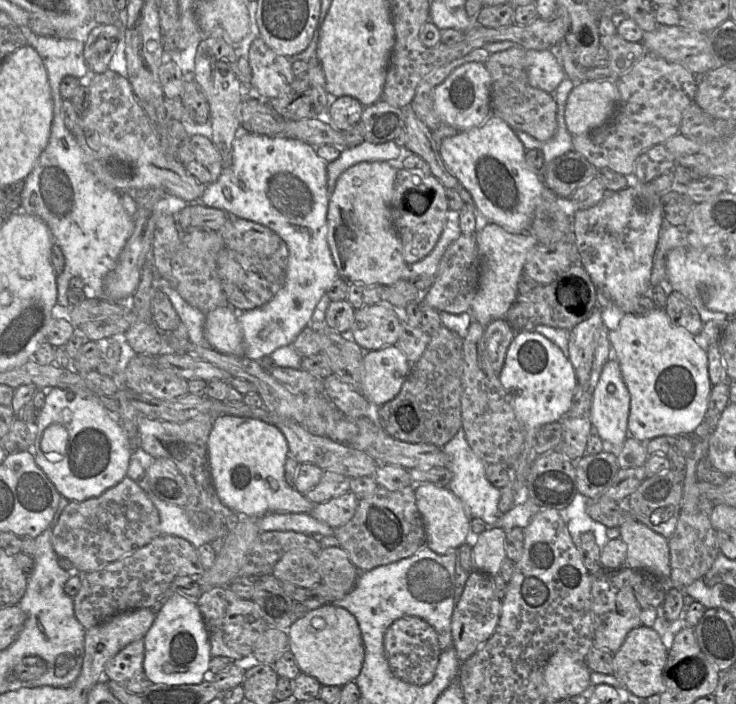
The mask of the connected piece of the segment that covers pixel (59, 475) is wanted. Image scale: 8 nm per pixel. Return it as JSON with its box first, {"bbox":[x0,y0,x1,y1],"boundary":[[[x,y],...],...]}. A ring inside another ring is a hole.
{"bbox":[32,389,132,501],"boundary":[[[62,389],[47,390],[46,403],[40,412],[37,434],[32,446],[36,464],[43,470],[61,496],[69,501],[84,501],[103,494],[126,477],[132,451],[122,425],[96,397],[80,397]],[[53,424],[66,428],[68,449],[59,461],[50,461],[41,449],[44,431]]]}

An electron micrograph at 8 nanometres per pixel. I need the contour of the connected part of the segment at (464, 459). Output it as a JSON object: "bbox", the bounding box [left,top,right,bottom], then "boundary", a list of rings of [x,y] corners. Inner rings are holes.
{"bbox":[442,427,501,524],"boundary":[[[463,427],[442,448],[448,458],[447,467],[452,478],[447,488],[461,499],[470,517],[482,518],[487,524],[494,524],[499,518],[498,504],[501,490],[490,484],[485,476],[486,464],[480,460],[470,448]]]}

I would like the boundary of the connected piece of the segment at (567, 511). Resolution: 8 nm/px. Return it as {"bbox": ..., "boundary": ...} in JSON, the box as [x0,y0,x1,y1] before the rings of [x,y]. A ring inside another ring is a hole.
{"bbox":[558,492,609,551],"boundary":[[[577,492],[572,502],[565,509],[559,510],[558,512],[567,525],[569,534],[578,549],[581,535],[585,532],[591,532],[602,551],[604,545],[609,541],[607,538],[607,527],[594,521],[587,514],[586,507],[588,500]]]}

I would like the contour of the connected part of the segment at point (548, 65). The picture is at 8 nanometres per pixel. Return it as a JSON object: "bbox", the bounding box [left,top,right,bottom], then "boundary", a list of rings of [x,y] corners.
{"bbox":[526,50,566,93],"boundary":[[[526,50],[526,59],[528,81],[532,87],[555,93],[560,83],[566,79],[554,50]]]}

